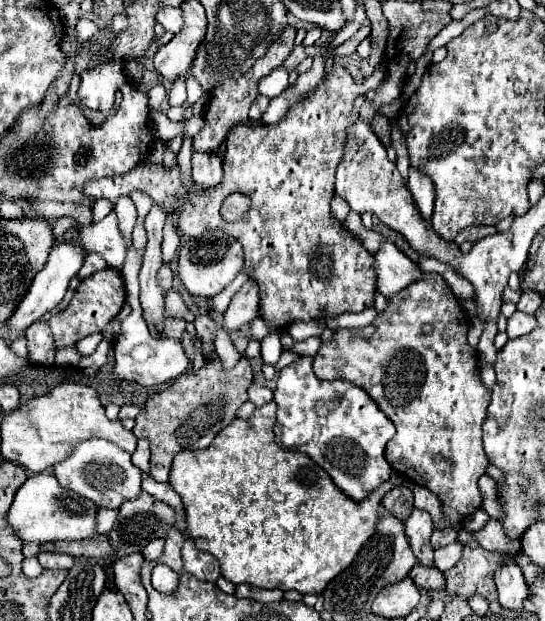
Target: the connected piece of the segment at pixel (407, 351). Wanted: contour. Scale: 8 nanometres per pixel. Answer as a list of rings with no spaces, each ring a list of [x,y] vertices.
[[[424,272],[420,280],[390,296],[386,310],[378,312],[370,326],[336,330],[332,340],[320,346],[312,364],[320,380],[342,378],[370,394],[396,426],[396,436],[386,446],[386,460],[402,478],[434,492],[452,524],[462,524],[480,508],[482,496],[476,482],[488,466],[482,448],[482,420],[490,406],[490,390],[480,380],[476,350],[466,342],[468,322],[468,314],[460,308],[446,280],[436,272]]]

